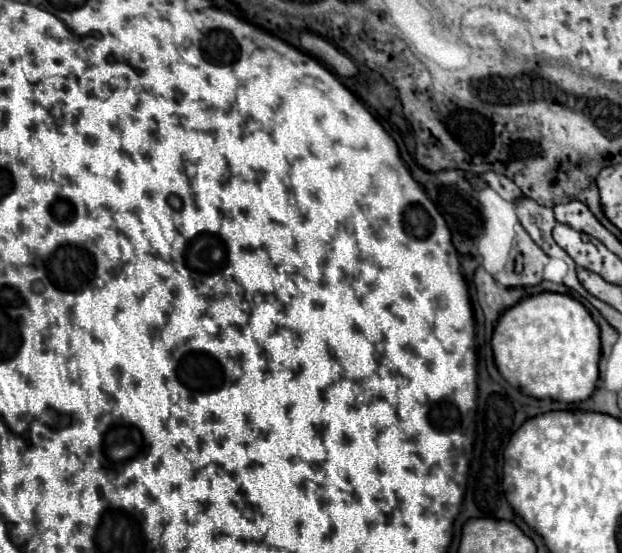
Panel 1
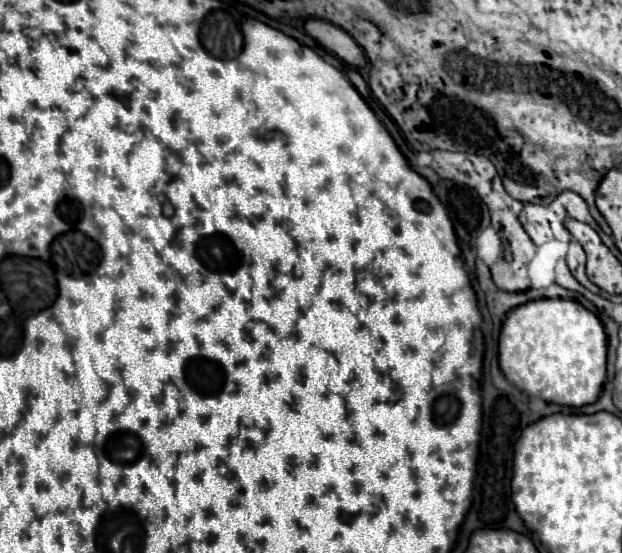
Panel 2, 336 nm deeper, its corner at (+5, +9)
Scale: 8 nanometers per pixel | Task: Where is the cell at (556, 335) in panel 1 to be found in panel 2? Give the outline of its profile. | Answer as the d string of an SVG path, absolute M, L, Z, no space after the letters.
M536 299L514 307L500 329L498 363L504 377L530 397L582 407L594 403L606 379L606 333L600 319L572 299Z

